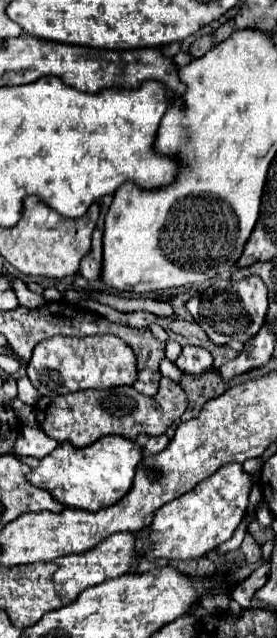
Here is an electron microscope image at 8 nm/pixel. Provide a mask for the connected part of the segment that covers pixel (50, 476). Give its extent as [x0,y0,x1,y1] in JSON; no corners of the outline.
[26,435,144,511]

